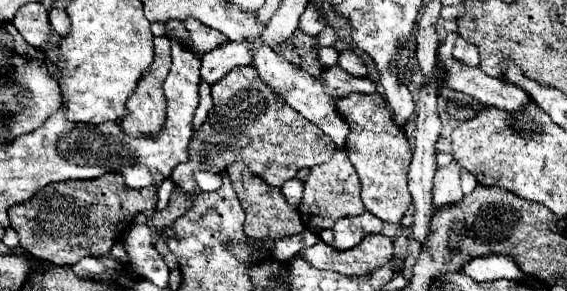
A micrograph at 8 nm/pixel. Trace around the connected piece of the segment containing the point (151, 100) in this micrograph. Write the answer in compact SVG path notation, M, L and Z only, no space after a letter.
M160 36L160 38L154 38L154 62L150 64L148 70L144 70L136 90L126 102L126 108L130 114L122 118L122 128L128 134L156 134L156 130L160 130L160 126L164 124L166 98L164 98L162 84L164 84L164 78L168 76L168 70L170 70L170 42L166 36Z

